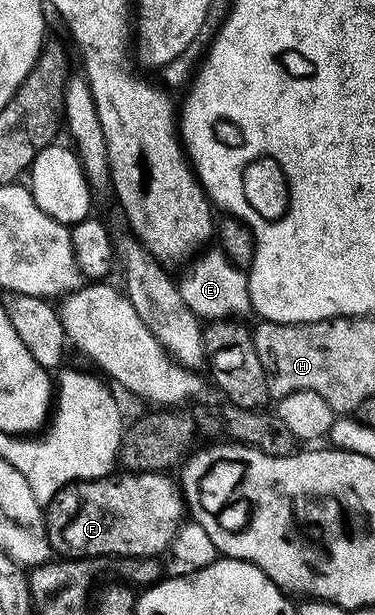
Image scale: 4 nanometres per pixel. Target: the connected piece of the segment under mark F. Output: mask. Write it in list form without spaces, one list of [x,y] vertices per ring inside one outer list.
[[[119,471],[114,475],[95,480],[74,481],[57,491],[45,505],[44,527],[52,550],[64,558],[115,557],[158,558],[171,547],[175,532],[185,520],[185,502],[182,492],[166,472],[140,473],[138,471]]]

